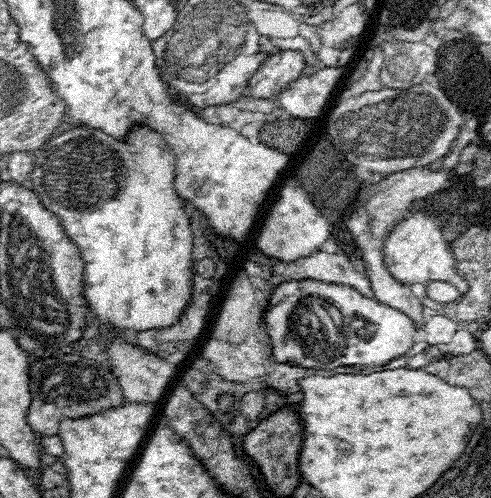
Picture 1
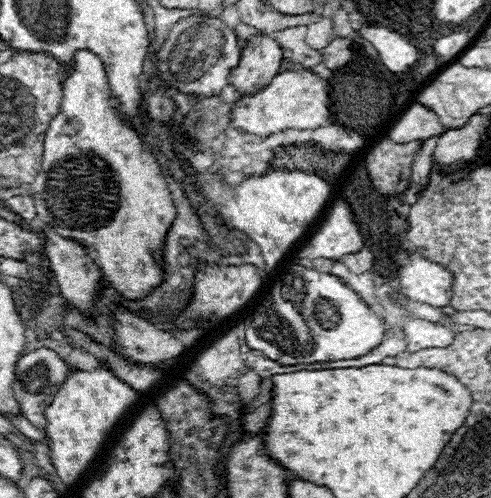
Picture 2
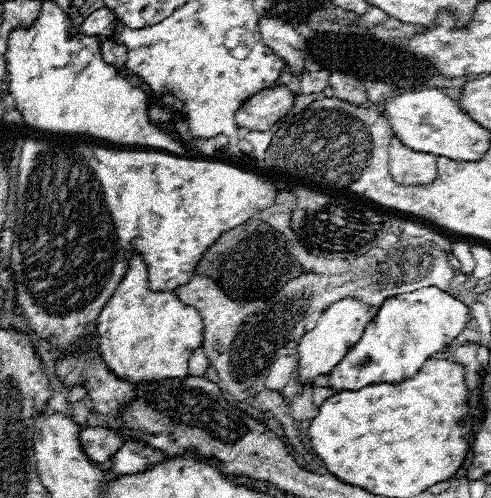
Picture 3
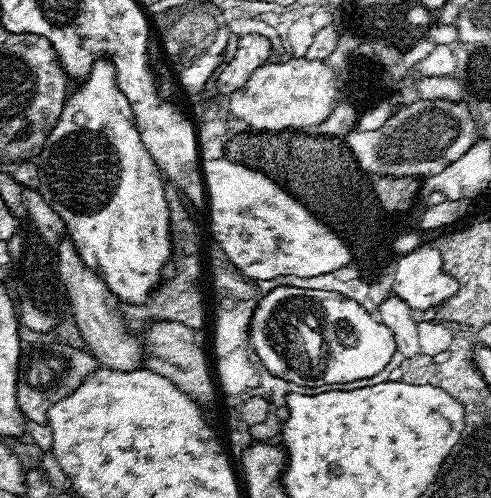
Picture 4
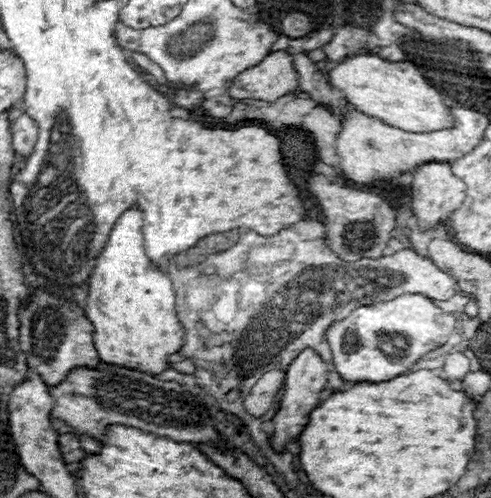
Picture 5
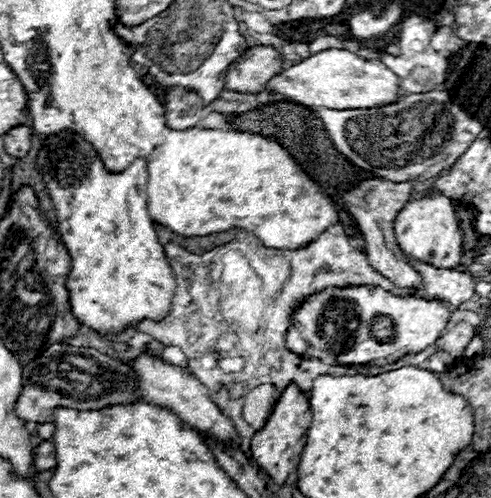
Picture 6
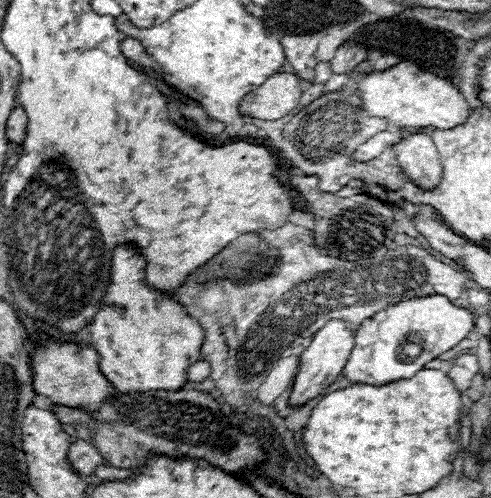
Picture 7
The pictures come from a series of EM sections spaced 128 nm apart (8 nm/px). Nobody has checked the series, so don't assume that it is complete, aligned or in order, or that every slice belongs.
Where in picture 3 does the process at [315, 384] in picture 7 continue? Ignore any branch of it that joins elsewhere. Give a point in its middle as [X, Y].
[342, 326]

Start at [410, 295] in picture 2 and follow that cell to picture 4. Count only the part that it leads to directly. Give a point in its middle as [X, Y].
[417, 276]

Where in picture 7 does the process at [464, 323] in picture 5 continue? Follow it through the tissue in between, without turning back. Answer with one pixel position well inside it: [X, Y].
[487, 361]

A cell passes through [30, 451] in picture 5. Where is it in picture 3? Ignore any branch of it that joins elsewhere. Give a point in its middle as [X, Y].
[73, 482]

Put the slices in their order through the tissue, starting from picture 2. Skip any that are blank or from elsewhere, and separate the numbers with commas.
2, 4, 1, 6, 5, 7, 3

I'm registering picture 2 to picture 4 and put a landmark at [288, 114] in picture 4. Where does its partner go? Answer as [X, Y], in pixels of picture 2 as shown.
[315, 115]

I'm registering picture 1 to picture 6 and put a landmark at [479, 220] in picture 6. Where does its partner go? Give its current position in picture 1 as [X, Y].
[468, 214]

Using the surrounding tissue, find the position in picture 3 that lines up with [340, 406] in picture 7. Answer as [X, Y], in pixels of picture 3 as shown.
[343, 405]

